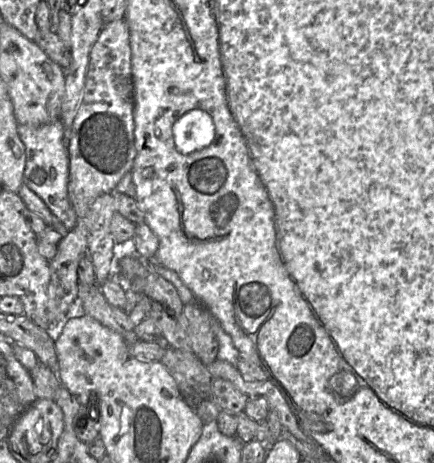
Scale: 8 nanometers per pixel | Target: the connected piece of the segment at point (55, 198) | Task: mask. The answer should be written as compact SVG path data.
M58 119L41 126L18 124L17 131L26 150L24 183L70 231L77 223L77 216L68 197L69 159L62 121Z

